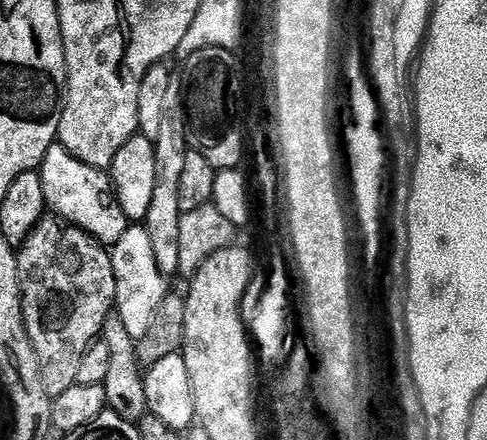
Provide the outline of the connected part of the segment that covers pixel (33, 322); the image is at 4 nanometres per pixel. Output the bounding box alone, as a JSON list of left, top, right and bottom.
[17,215,116,399]

